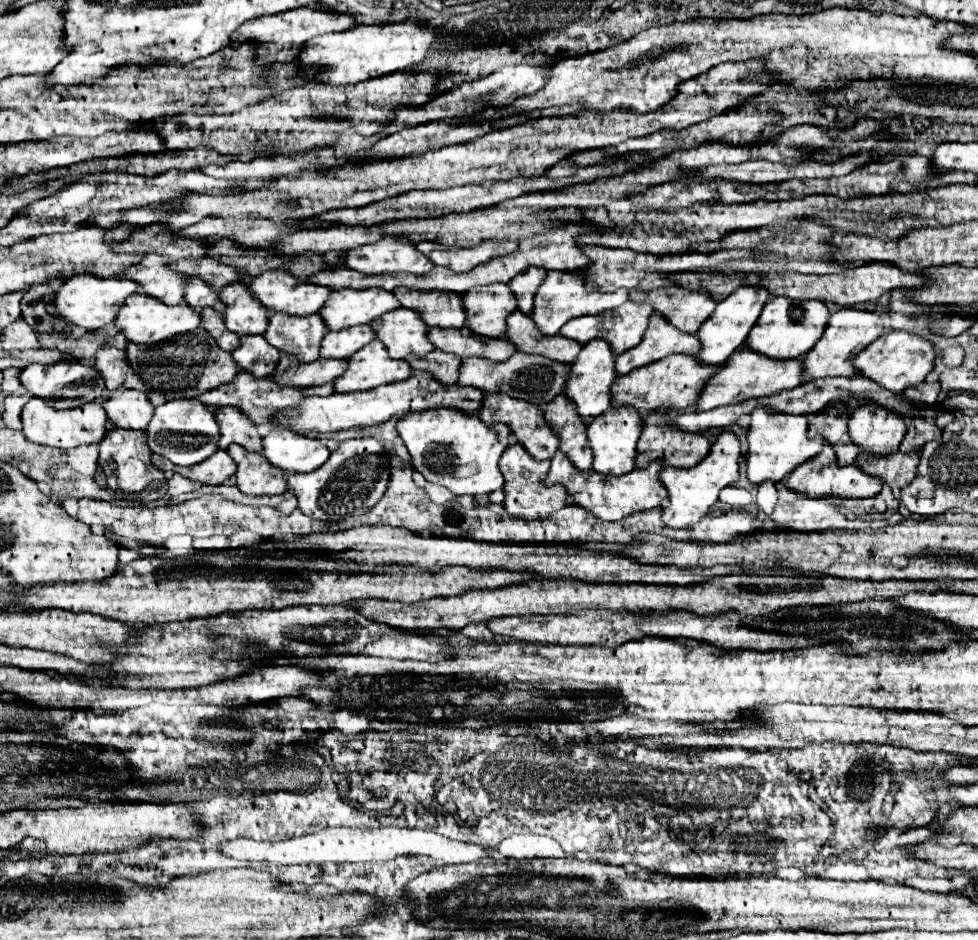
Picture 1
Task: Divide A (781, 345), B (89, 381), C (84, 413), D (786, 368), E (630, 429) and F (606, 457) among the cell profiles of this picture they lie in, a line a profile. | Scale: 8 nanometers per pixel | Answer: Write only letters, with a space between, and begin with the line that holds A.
A
B
C
D
E F

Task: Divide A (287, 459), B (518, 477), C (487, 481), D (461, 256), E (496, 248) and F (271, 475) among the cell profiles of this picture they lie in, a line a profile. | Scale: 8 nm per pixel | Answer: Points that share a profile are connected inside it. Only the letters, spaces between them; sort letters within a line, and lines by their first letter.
A
B
C
D E
F

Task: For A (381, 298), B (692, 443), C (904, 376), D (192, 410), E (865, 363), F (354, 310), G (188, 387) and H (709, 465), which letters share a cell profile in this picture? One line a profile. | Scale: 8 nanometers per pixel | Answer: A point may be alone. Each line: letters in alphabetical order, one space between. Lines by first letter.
A F
B
C E
D
G
H

